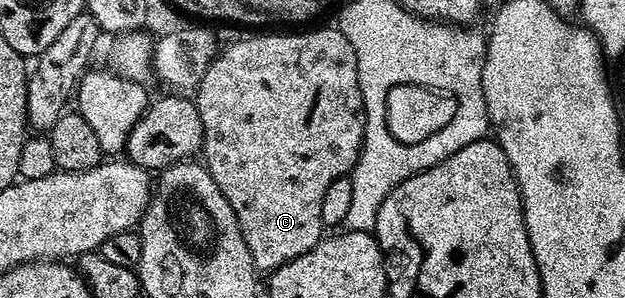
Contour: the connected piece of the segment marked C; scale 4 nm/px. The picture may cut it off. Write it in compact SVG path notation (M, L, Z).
M302 30L299 34L254 34L251 38L242 38L231 46L223 45L218 55L208 64L204 76L196 87L196 101L200 112L200 122L204 124L204 140L201 153L206 154L204 165L210 171L212 180L220 192L224 192L224 200L232 204L232 212L236 212L236 220L240 224L240 232L244 236L244 244L248 244L248 252L252 252L255 271L273 272L288 264L293 258L300 257L311 250L324 237L324 227L320 216L320 204L324 201L324 191L332 180L344 178L358 163L362 155L364 140L364 100L360 92L360 80L356 68L356 52L352 44L342 35L341 30Z

